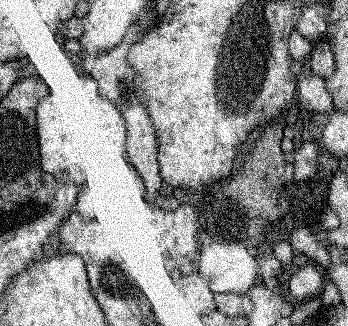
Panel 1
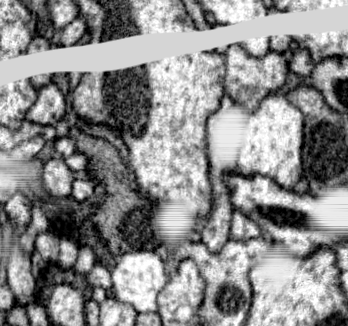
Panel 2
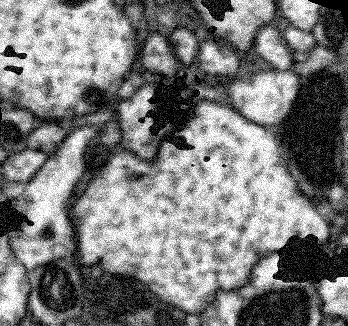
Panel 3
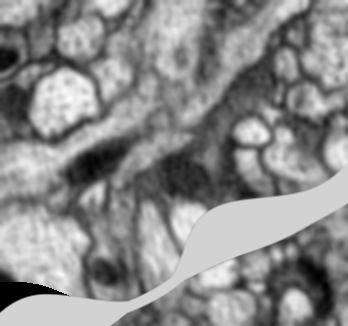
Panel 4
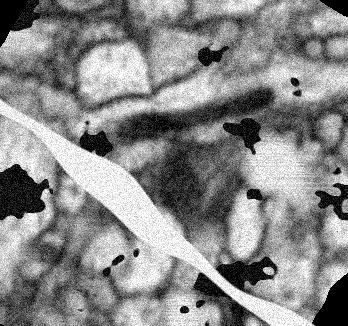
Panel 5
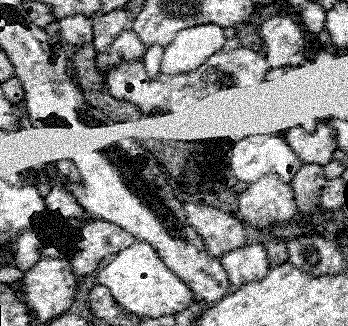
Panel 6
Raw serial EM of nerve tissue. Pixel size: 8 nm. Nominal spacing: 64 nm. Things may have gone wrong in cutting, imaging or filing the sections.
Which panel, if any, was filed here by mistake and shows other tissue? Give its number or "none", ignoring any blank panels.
3

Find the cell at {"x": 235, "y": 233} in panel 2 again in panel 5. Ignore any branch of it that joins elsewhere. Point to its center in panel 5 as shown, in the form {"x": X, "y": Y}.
{"x": 72, "y": 196}

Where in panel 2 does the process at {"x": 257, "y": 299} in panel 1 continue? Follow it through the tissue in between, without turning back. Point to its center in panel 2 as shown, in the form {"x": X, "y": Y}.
{"x": 116, "y": 320}

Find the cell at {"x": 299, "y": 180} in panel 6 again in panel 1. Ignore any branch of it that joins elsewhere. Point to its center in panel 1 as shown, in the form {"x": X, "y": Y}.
{"x": 234, "y": 306}

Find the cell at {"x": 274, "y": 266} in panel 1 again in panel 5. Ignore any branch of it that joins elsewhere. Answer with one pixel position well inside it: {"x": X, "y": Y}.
{"x": 206, "y": 244}

